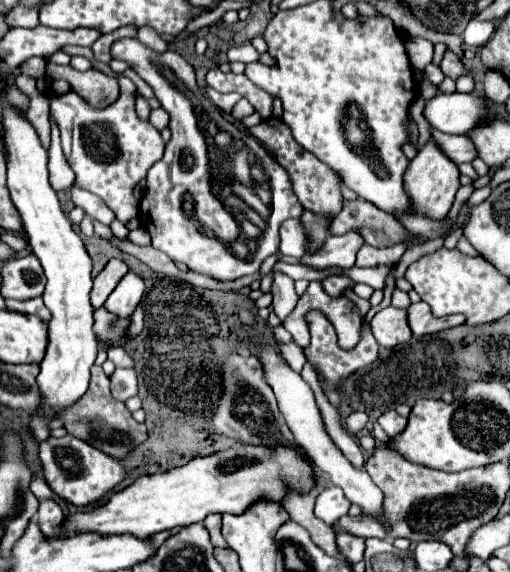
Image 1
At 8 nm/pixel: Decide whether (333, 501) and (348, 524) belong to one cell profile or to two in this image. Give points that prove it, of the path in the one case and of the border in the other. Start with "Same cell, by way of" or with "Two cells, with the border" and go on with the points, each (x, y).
Two cells, with the border (332, 527), (340, 518), (342, 518), (342, 516), (347, 515)

